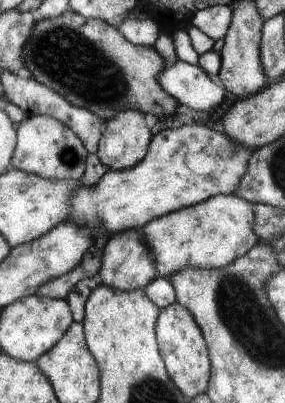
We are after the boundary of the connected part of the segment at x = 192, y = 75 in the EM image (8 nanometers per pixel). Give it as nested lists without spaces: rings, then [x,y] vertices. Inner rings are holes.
[[[182,60],[173,65],[166,64],[162,74],[158,75],[158,83],[179,104],[196,111],[214,109],[226,97],[225,87],[217,78]]]

